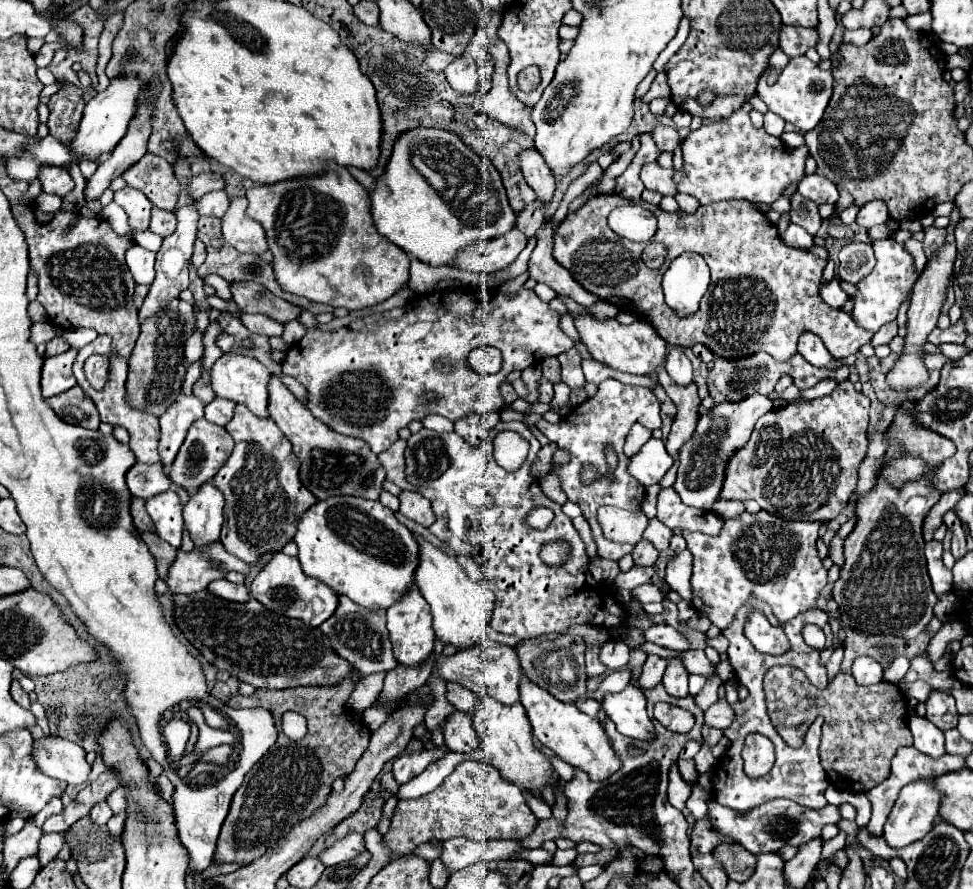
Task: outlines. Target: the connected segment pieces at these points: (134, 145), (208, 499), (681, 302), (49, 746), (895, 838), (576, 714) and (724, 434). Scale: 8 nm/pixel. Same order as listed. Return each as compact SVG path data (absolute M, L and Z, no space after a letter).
M147 105L139 107L135 111L137 115L129 123L127 135L119 141L119 145L113 149L111 157L103 163L99 163L95 175L87 181L85 189L85 199L99 199L99 195L109 187L111 179L119 177L127 167L137 163L139 157L145 155L145 145L151 135L151 109Z
M213 481L201 485L195 497L191 497L191 501L185 505L183 517L195 545L219 541L219 531L223 525L223 505L225 495L221 495Z
M681 253L663 275L663 293L671 309L681 315L695 313L709 287L709 267L699 253Z
M43 737L33 745L35 765L49 777L61 779L69 785L79 785L89 779L91 763L81 745L61 737Z
M923 777L919 781L911 781L909 785L905 785L901 789L901 793L889 813L885 829L883 829L883 837L887 839L887 843L891 847L905 847L917 839L923 839L933 829L933 821L939 815L941 799L943 799L943 793L937 789L935 777Z
M521 671L521 693L519 695L521 695L519 701L523 703L527 717L533 725L533 735L545 747L549 747L555 755L559 755L573 767L585 769L593 781L601 781L621 767L621 763L615 757L615 751L609 743L609 737L605 735L605 729L601 727L601 723L597 719L581 713L575 705L561 703L549 691L545 691L537 683L533 683L525 671Z
M751 395L737 403L715 405L711 413L705 413L699 417L699 423L697 423L697 429L695 429L691 441L687 441L681 447L681 463L679 463L679 471L677 471L677 481L673 485L673 489L681 495L685 505L697 507L697 509L713 507L713 503L717 501L719 491L721 491L723 471L725 471L729 457L733 455L733 451L737 451L739 447L743 447L749 441L749 435L753 431L753 425L757 423L757 419L771 409L773 409L773 401L769 397Z

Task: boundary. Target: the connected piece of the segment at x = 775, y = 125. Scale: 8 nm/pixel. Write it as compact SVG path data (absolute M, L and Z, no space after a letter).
M771 111L765 113L765 125L763 125L763 129L765 129L769 135L781 137L783 127L785 127L785 121L781 121L781 117L777 117L777 115L771 113Z

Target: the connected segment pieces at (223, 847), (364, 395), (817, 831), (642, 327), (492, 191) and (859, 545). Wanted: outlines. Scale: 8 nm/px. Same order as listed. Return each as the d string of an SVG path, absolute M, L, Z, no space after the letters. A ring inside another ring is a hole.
M347 677L345 681L331 687L269 691L257 689L251 697L237 695L227 701L231 707L269 709L275 717L277 727L285 711L297 711L309 721L309 731L303 739L291 741L279 727L279 737L273 749L269 749L269 753L251 769L251 773L245 775L241 789L231 801L229 815L217 839L213 863L241 863L241 867L253 863L257 857L261 857L261 853L267 853L267 849L273 847L277 839L285 837L285 833L289 833L297 821L309 819L321 805L325 805L335 779L355 769L357 761L367 749L371 731L349 707L345 707L353 693L353 687L355 681Z
M447 289L429 293L413 299L405 307L397 307L383 313L373 313L363 319L353 321L347 327L335 331L321 331L315 315L301 309L299 321L307 327L307 335L287 351L287 361L283 363L283 373L295 377L307 387L309 399L305 405L309 411L327 423L333 431L363 439L373 453L381 453L397 441L397 431L407 427L413 419L423 419L427 413L439 413L449 421L457 421L469 413L491 413L503 407L503 397L499 393L499 383L515 369L523 371L529 365L541 363L545 357L557 357L573 347L573 341L559 329L559 313L551 311L535 291L521 289L515 297L507 297L501 291L471 291L471 289ZM493 345L503 353L503 369L495 375L479 375L465 361L469 353L477 347ZM437 357L447 357L453 363L453 373L437 373L433 361ZM427 391L435 393L433 401L423 401L421 395Z
M709 797L707 807L709 807L709 819L713 821L713 825L727 837L741 843L751 853L761 853L761 851L775 853L785 845L797 847L797 845L821 835L823 825L837 823L841 819L839 809L835 805L825 805L823 809L805 809L789 799L773 799L773 801L767 801L765 805L749 809L745 813L737 813L735 809L723 807L717 801L713 801L713 797Z
M557 295L557 299L565 303L569 315L575 319L577 333L579 333L581 341L585 343L585 347L589 349L589 353L593 355L595 361L607 363L619 371L625 371L625 373L649 375L665 357L667 343L661 337L657 337L657 331L651 325L647 325L647 321L635 321L631 325L621 325L615 317L599 319L599 317L591 315L587 311L587 307L577 305L573 299L569 299L565 295Z
M415 127L401 133L393 143L391 157L383 175L375 181L375 189L369 193L369 199L377 231L405 253L411 253L419 261L435 267L449 265L459 249L475 241L499 237L515 227L513 209L509 207L497 169L489 161L477 157L461 137L445 129ZM421 171L441 177L443 187L433 185L433 179L427 181Z
M877 473L877 485L857 501L857 525L845 539L845 563L833 585L843 627L911 641L933 619L937 597L925 569L923 519L939 499L941 493L923 477L893 487Z

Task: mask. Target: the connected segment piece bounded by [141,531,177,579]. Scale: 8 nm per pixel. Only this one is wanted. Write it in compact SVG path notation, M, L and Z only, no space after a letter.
M143 531L143 533L141 533L141 539L145 541L145 545L149 547L149 551L151 551L153 557L155 557L159 577L165 579L167 569L169 569L169 565L173 563L177 551L175 551L167 541L161 541L161 537L157 537L157 533L153 533L153 531Z

